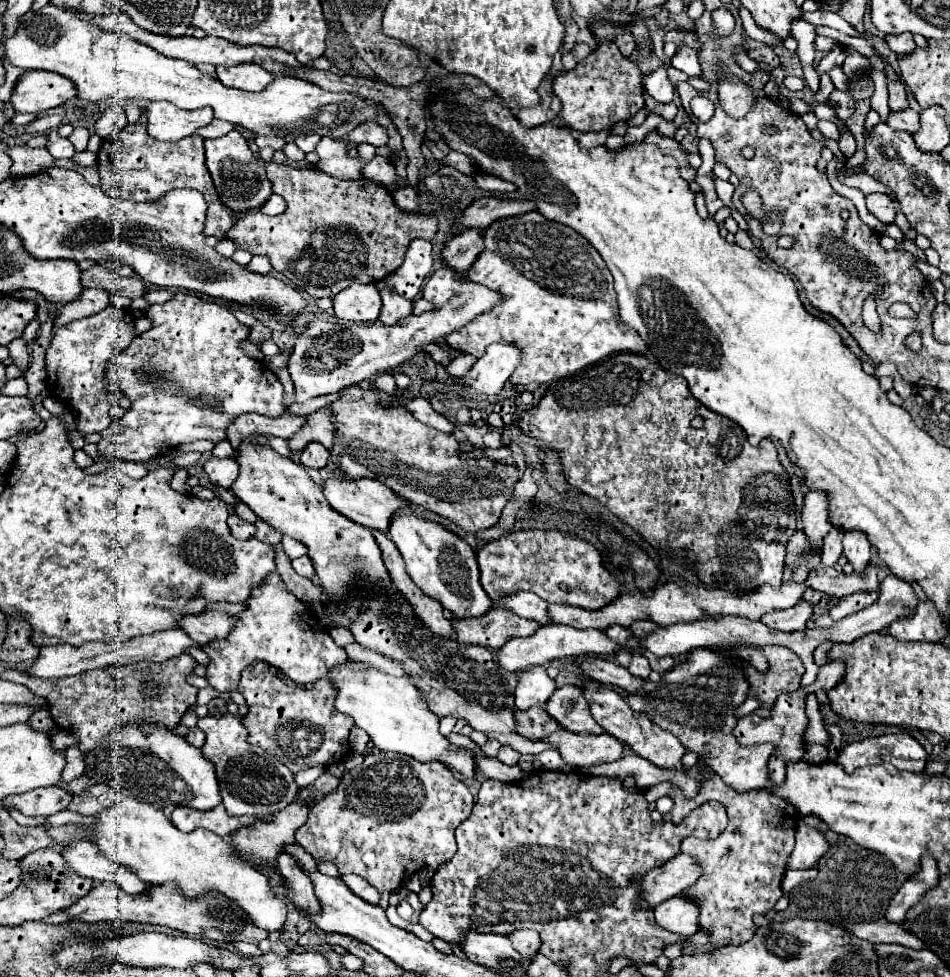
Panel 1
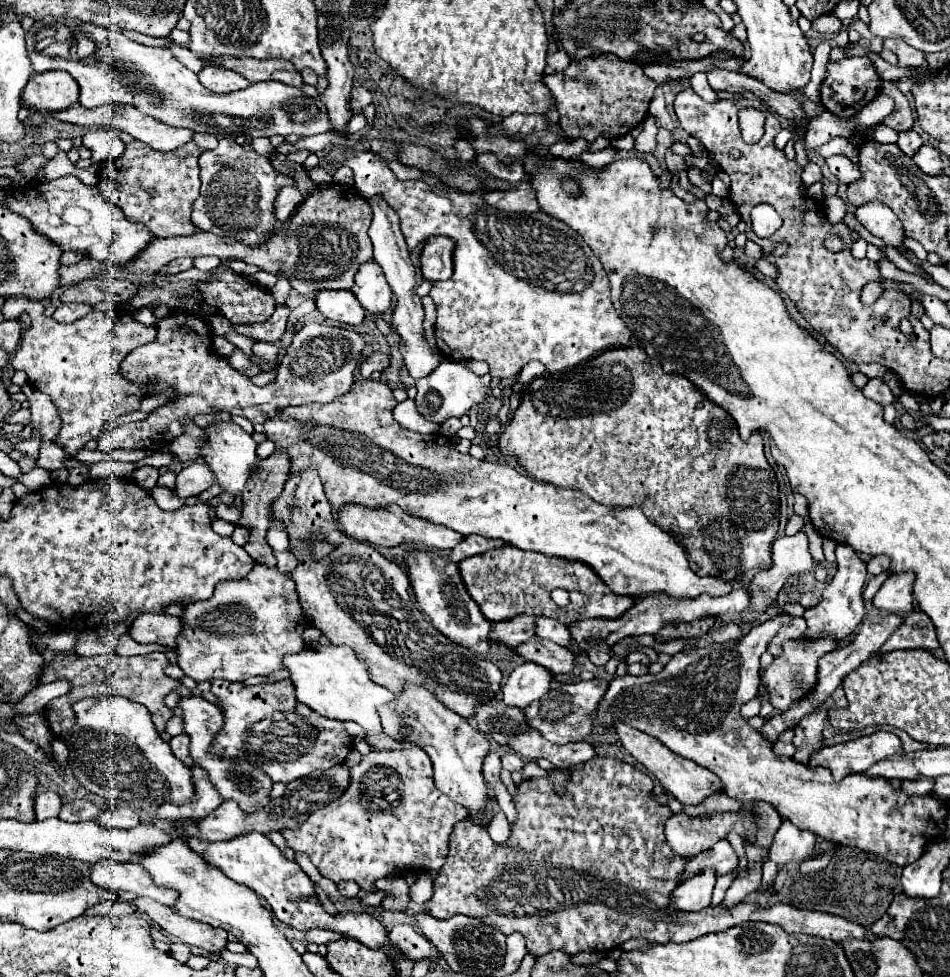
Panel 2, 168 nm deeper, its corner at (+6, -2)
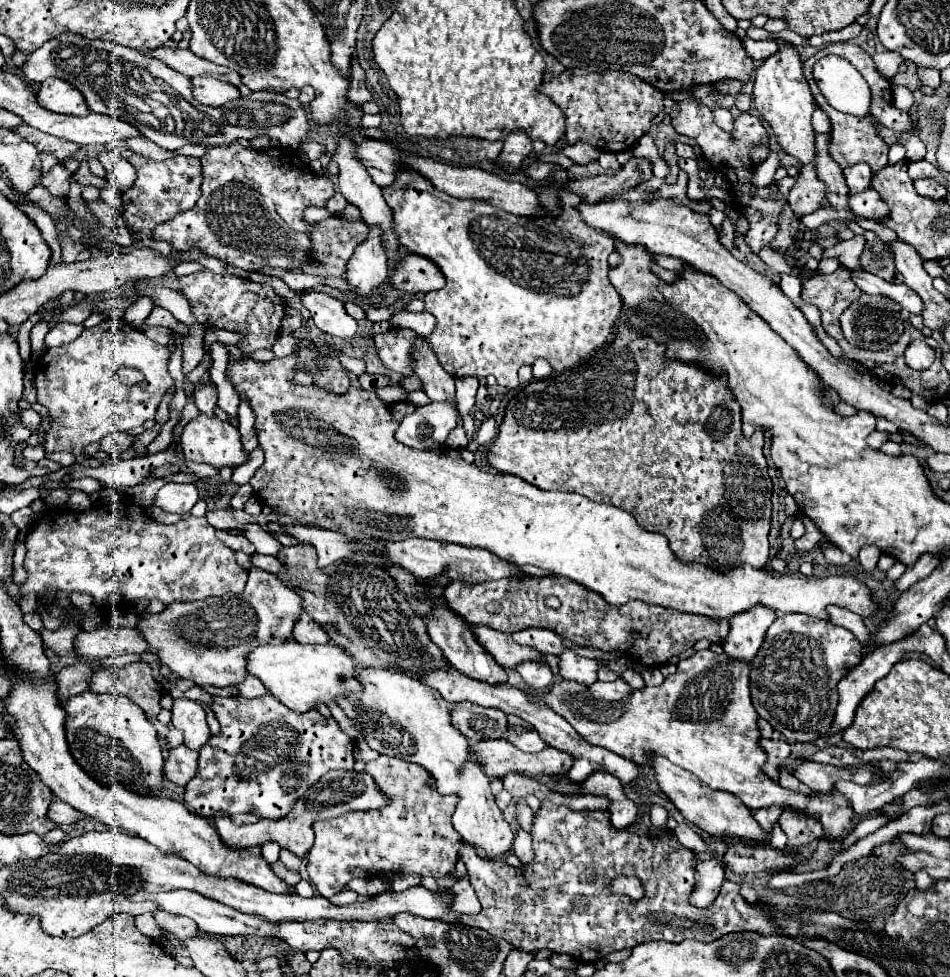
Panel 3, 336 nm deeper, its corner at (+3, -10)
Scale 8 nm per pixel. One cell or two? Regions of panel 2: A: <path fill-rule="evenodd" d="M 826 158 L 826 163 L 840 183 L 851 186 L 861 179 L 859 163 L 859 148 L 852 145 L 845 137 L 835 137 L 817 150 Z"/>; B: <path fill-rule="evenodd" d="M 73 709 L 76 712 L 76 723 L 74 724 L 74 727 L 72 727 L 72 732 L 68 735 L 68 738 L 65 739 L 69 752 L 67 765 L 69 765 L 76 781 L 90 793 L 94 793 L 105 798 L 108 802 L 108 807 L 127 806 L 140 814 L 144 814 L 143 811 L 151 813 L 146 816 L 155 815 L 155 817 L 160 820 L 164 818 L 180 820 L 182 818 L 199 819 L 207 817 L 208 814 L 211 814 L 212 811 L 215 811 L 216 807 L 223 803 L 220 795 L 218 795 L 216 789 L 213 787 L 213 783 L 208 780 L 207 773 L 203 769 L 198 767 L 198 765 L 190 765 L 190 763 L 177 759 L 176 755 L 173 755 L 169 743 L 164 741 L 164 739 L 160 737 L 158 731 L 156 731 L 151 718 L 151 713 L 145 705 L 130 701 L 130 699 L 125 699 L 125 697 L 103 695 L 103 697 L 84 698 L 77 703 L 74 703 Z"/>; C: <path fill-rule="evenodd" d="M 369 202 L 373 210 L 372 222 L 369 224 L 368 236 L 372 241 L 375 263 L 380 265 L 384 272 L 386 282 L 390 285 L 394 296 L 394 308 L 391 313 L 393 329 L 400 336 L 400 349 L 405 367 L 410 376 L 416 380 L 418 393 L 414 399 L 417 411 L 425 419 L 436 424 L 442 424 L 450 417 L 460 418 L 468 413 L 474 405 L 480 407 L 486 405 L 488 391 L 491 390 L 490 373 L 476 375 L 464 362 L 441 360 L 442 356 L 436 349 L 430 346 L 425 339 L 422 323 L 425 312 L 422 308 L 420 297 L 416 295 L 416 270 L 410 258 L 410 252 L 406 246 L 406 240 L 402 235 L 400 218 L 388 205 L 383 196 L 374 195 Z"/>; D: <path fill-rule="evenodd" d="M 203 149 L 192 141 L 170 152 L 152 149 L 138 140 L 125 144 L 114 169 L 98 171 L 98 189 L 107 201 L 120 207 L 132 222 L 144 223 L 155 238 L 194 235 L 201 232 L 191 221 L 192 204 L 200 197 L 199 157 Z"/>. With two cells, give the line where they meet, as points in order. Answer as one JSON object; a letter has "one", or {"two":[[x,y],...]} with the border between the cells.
{"A":{"two":[[826,158],[832,154],[845,154],[857,164]]},"B":{"two":[[191,765],[195,791],[192,799],[183,804],[164,802],[156,810],[155,815]]},"C":{"two":[[441,360],[433,370],[416,380]]},"D":"one"}

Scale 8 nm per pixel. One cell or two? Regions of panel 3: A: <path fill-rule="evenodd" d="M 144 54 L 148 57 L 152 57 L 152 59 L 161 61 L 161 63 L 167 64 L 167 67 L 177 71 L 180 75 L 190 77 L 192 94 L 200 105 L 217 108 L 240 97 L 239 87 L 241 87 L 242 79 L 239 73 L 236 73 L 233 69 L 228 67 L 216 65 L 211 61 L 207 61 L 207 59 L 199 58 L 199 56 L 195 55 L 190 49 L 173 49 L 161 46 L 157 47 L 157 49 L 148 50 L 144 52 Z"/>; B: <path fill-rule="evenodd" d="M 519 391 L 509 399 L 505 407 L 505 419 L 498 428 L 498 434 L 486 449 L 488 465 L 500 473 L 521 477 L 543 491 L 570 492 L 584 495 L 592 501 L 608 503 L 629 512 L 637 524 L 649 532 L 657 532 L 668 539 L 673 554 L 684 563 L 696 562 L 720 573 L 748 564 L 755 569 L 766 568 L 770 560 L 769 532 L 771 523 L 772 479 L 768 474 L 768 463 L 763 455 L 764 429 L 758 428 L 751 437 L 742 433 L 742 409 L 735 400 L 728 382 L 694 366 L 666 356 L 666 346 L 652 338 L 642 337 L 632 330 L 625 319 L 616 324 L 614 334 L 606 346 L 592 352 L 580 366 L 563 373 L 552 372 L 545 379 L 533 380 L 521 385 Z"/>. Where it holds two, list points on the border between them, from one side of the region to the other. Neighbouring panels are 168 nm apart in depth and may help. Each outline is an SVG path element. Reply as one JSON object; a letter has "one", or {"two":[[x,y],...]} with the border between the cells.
{"A":{"two":[[191,78],[195,75],[214,76],[232,84],[238,89]]},"B":"one"}

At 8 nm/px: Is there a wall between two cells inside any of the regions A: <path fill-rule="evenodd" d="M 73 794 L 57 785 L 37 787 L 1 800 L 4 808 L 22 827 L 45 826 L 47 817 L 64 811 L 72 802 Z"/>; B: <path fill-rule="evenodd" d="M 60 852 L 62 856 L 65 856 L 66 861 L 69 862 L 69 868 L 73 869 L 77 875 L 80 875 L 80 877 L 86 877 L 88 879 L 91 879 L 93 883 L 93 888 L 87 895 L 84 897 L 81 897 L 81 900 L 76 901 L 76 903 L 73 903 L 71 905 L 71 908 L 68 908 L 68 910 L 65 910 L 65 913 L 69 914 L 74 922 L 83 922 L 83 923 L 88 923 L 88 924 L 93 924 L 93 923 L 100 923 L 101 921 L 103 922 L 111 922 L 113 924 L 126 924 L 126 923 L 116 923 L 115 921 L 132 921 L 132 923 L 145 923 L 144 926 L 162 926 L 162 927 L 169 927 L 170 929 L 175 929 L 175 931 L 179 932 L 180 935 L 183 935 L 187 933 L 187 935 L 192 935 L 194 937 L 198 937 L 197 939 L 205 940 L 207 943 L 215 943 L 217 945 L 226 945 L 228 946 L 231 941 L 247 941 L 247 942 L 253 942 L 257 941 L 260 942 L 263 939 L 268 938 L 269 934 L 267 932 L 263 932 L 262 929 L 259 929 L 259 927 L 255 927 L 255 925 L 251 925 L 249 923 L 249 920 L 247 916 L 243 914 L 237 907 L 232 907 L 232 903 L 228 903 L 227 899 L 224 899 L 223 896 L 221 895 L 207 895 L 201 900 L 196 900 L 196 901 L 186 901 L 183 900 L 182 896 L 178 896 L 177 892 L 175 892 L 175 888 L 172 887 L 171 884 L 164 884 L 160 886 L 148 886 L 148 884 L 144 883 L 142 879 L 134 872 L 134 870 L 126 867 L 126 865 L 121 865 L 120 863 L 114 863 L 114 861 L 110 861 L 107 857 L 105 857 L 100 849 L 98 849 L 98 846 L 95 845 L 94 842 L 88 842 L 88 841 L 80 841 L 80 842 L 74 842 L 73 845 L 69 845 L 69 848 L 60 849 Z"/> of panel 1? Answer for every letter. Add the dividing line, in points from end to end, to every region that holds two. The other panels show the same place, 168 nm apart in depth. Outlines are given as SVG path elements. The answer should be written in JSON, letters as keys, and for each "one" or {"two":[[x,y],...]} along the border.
{"A":{"two":[[8,809],[14,806],[26,815],[41,815],[46,818]]},"B":{"two":[[93,886],[100,882],[111,881],[131,894],[146,892],[150,886]]}}

